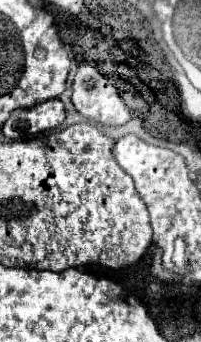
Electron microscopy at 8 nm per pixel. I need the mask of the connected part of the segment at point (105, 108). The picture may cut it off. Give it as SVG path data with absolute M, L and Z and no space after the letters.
M80 65L74 75L72 103L80 115L104 127L124 125L130 111L118 97L118 89L92 65Z

